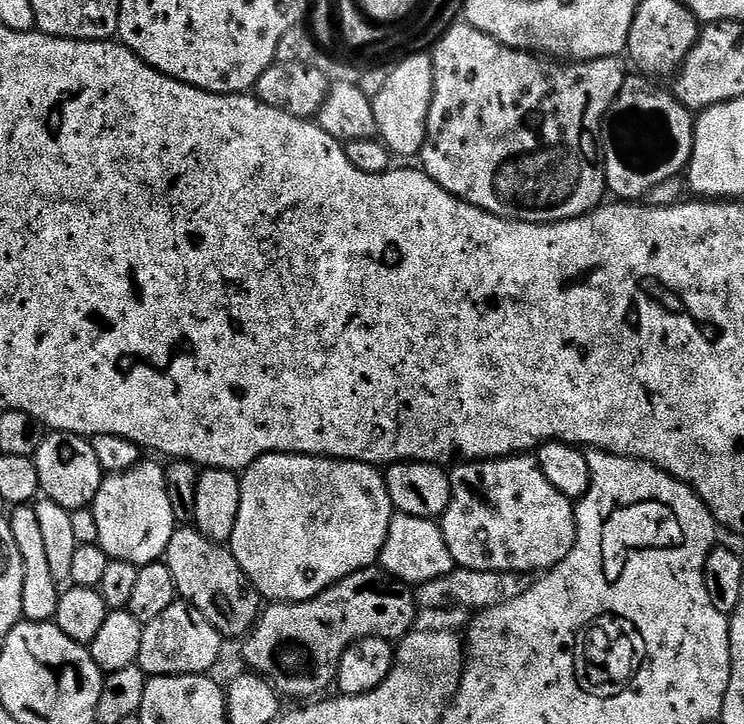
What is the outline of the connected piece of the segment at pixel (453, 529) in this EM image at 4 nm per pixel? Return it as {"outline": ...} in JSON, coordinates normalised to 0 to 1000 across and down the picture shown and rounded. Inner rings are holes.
{"outline":[[[690,627],[660,635],[630,635],[613,644],[605,652],[608,692],[597,706],[594,728],[599,754],[605,754],[605,765],[617,783],[720,793],[742,785],[766,765],[774,753],[774,703],[770,692],[739,669],[739,660],[726,648],[724,634],[710,627]]]}

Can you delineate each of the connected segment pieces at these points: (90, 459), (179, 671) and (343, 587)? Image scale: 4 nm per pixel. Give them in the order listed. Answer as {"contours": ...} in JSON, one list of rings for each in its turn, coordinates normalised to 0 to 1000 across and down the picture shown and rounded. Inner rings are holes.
{"contours":[[[[66,595],[56,616],[51,616],[46,634],[55,681],[93,704],[120,700],[142,656],[132,638],[132,627],[126,627],[122,606],[105,602],[101,597]]],[[[257,831],[228,836],[212,854],[194,862],[191,898],[185,913],[195,934],[267,934],[284,930],[296,912],[298,880],[293,869],[280,858],[277,848]]],[[[501,782],[499,785],[488,785],[481,787],[476,793],[470,793],[465,798],[460,798],[452,807],[445,807],[437,818],[427,820],[422,826],[415,829],[407,829],[406,831],[395,831],[388,834],[386,831],[366,831],[359,836],[351,844],[348,854],[344,856],[344,862],[339,867],[337,873],[333,874],[331,883],[327,885],[328,890],[328,912],[335,917],[340,930],[348,931],[362,939],[366,946],[375,957],[379,957],[383,963],[387,961],[419,961],[414,964],[425,964],[431,960],[429,959],[434,950],[448,949],[449,935],[452,932],[452,921],[457,917],[457,910],[464,898],[476,888],[477,884],[489,884],[493,878],[512,878],[515,884],[526,884],[528,887],[536,887],[548,877],[550,873],[555,872],[556,863],[554,862],[559,856],[559,845],[562,847],[562,836],[559,833],[558,816],[550,808],[544,807],[542,801],[535,801],[532,797],[517,790],[515,785],[509,782]]]]}

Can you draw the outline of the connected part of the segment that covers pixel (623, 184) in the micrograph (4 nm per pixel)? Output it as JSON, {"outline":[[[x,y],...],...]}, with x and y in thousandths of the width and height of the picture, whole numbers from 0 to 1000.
{"outline":[[[849,102],[840,104],[839,117],[831,131],[828,131],[828,140],[823,142],[817,149],[817,159],[812,162],[812,170],[809,173],[809,231],[812,233],[812,247],[815,250],[815,260],[819,267],[823,265],[824,272],[832,273],[839,279],[855,279],[862,273],[870,272],[872,264],[876,260],[884,257],[887,251],[894,251],[902,243],[913,243],[923,233],[925,221],[930,215],[930,191],[933,186],[933,160],[925,151],[918,149],[913,141],[910,141],[907,131],[902,126],[898,127],[892,122],[886,122],[882,116],[875,116],[872,106],[866,102],[855,102],[860,105],[849,105]]]}

